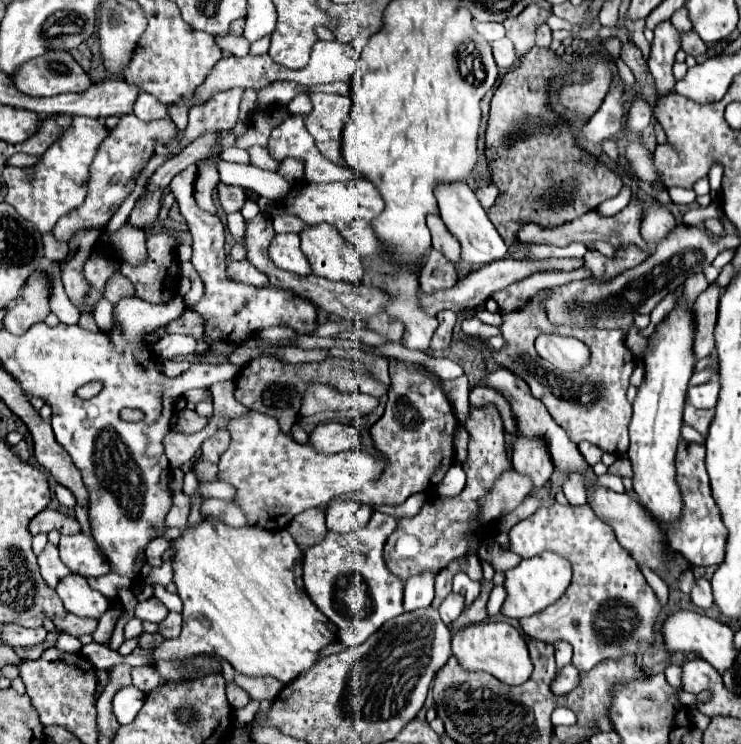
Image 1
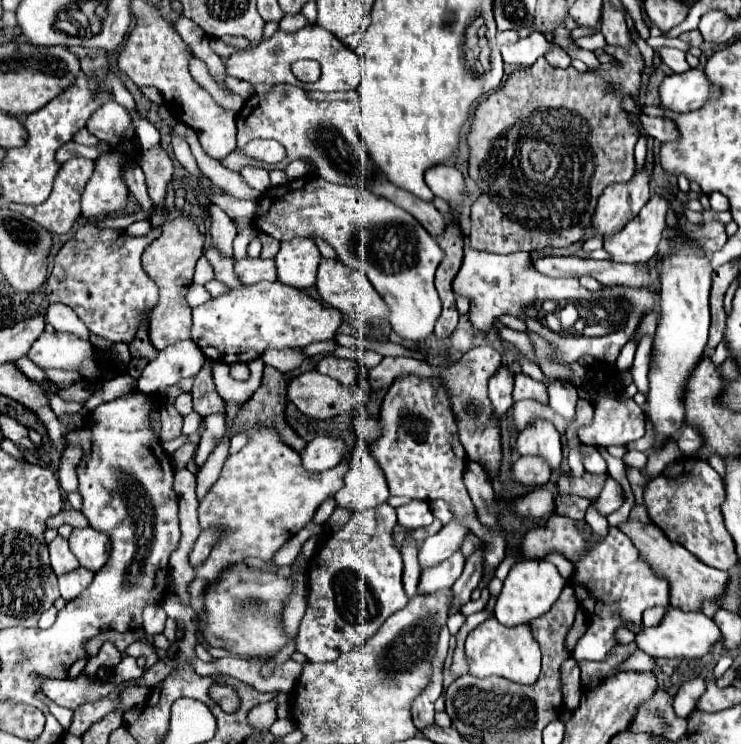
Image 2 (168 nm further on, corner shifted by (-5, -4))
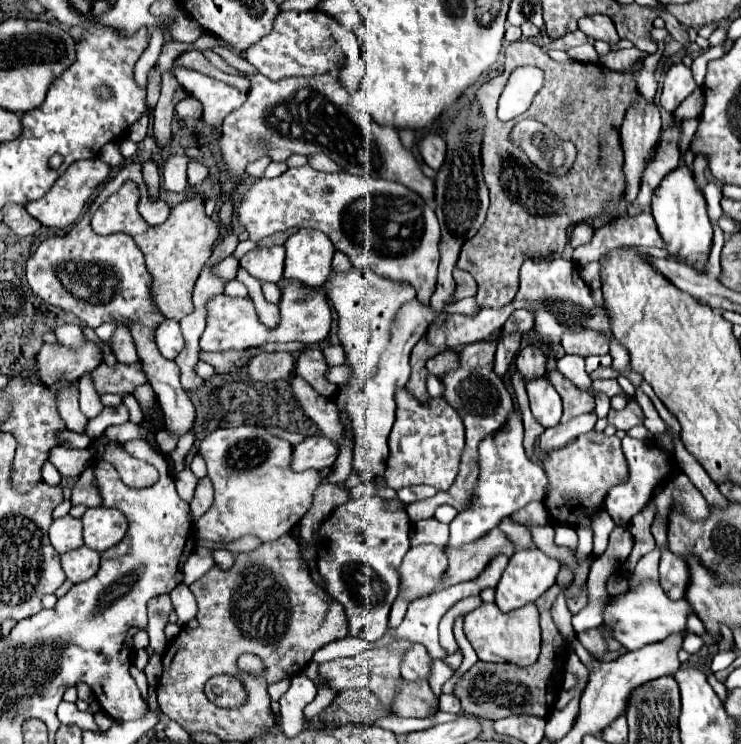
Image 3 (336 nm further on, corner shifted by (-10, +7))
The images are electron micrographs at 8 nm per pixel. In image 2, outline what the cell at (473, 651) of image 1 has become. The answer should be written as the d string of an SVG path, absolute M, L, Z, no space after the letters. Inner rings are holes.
M494 617L486 619L466 637L466 657L470 663L470 675L474 677L498 675L514 683L530 685L540 675L540 647L532 637L530 625L504 627Z

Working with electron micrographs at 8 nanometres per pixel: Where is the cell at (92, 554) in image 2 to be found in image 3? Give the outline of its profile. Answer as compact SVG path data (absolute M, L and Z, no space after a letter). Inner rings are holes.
M89 508L83 514L83 540L95 552L105 552L115 546L127 532L127 520L113 508Z

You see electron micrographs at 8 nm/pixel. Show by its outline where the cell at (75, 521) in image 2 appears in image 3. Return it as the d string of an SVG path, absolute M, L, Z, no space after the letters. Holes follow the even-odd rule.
M87 468L87 470L79 476L77 484L73 486L73 494L71 494L71 504L73 504L73 506L77 506L77 504L83 504L83 506L87 506L87 508L99 506L101 496L99 496L99 492L97 492L97 488L95 488L95 484L93 484L93 476L91 476L91 474L93 474L93 470Z

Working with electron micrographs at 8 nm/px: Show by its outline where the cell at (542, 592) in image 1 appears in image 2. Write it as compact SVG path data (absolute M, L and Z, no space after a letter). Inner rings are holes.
M542 559L536 561L516 561L508 573L508 577L504 579L504 587L502 593L498 595L496 601L496 609L494 609L494 617L502 623L502 625L522 625L522 623L530 623L532 619L544 615L546 611L550 611L552 603L558 599L562 587L566 585L566 581L562 579L562 575L558 573L558 569Z

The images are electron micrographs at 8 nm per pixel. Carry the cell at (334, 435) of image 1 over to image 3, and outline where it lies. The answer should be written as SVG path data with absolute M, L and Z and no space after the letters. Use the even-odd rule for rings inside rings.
M309 436L305 438L301 444L295 446L293 450L293 464L291 468L295 472L303 472L303 470L323 470L323 468L331 468L333 462L337 460L339 454L339 444L333 442L327 436Z

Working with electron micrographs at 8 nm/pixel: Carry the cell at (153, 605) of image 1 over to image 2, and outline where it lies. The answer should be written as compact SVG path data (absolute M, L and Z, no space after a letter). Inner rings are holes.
M148 605L144 607L144 631L148 635L158 635L164 631L164 623L166 623L166 613L162 609L162 605Z

